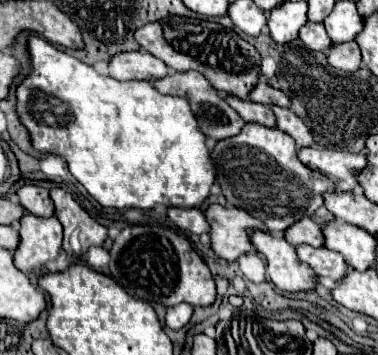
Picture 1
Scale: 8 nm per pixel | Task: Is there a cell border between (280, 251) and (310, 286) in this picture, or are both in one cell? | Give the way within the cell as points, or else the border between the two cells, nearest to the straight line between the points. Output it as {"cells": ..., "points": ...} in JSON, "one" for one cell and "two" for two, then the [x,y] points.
{"cells":"one","points":[[293,270]]}

